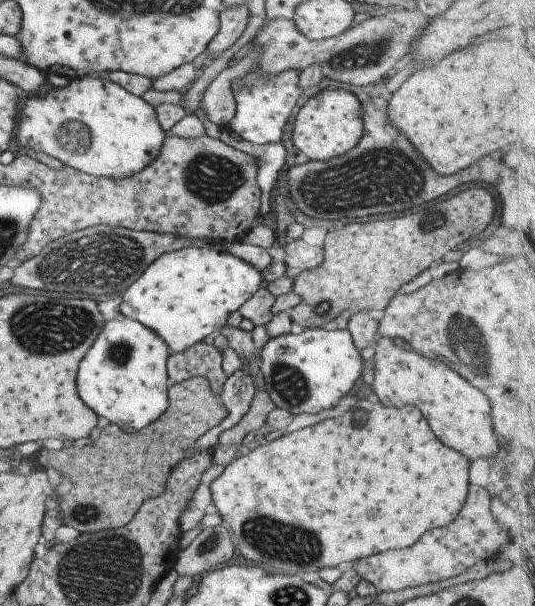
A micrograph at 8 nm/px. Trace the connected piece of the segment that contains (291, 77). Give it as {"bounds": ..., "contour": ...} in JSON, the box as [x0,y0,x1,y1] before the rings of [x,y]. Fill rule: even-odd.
{"bounds":[225,69,304,144],"contour":[[[253,69],[245,76],[232,81],[231,93],[235,99],[235,116],[225,125],[243,140],[254,144],[277,144],[282,142],[283,132],[291,112],[304,90],[299,86],[300,71],[286,69],[266,75],[261,69]]]}

